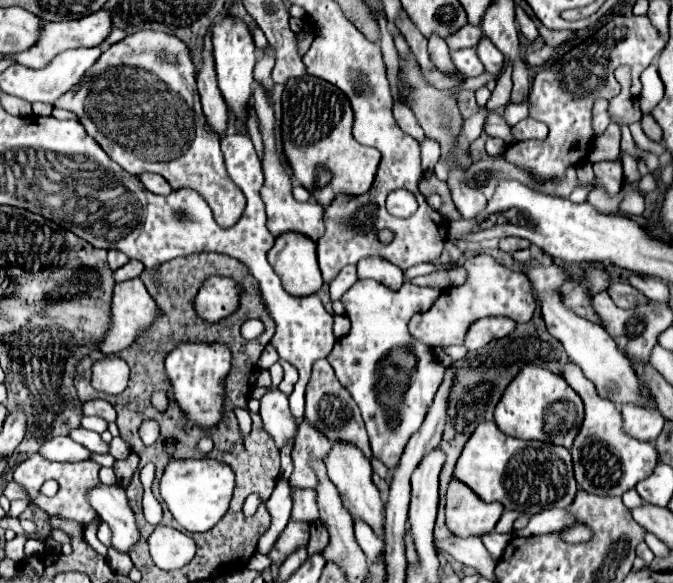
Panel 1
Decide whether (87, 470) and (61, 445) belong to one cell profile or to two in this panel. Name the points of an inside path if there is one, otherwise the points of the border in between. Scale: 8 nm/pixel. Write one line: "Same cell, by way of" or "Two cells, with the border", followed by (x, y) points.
Two cells, with the border (42, 456), (45, 456), (48, 460), (58, 462), (75, 462), (90, 459)

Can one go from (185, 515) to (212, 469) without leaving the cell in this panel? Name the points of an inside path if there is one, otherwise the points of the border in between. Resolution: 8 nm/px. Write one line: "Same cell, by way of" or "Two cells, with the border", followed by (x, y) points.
Same cell, by way of (200, 492)

